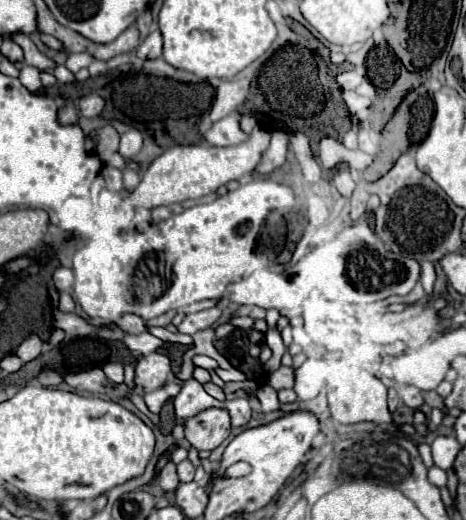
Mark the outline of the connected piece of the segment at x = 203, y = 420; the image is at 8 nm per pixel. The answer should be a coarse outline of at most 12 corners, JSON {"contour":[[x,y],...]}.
{"contour":[[205,409],[185,425],[187,441],[213,451],[231,431],[225,409]]}

